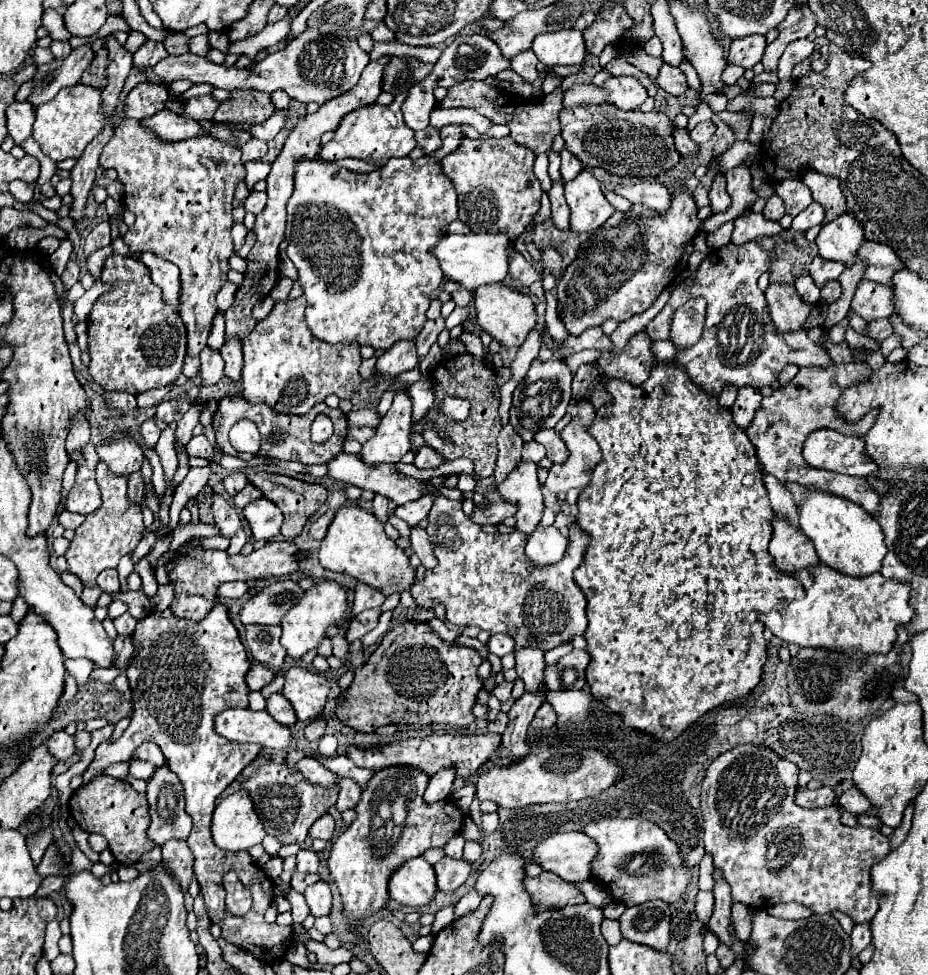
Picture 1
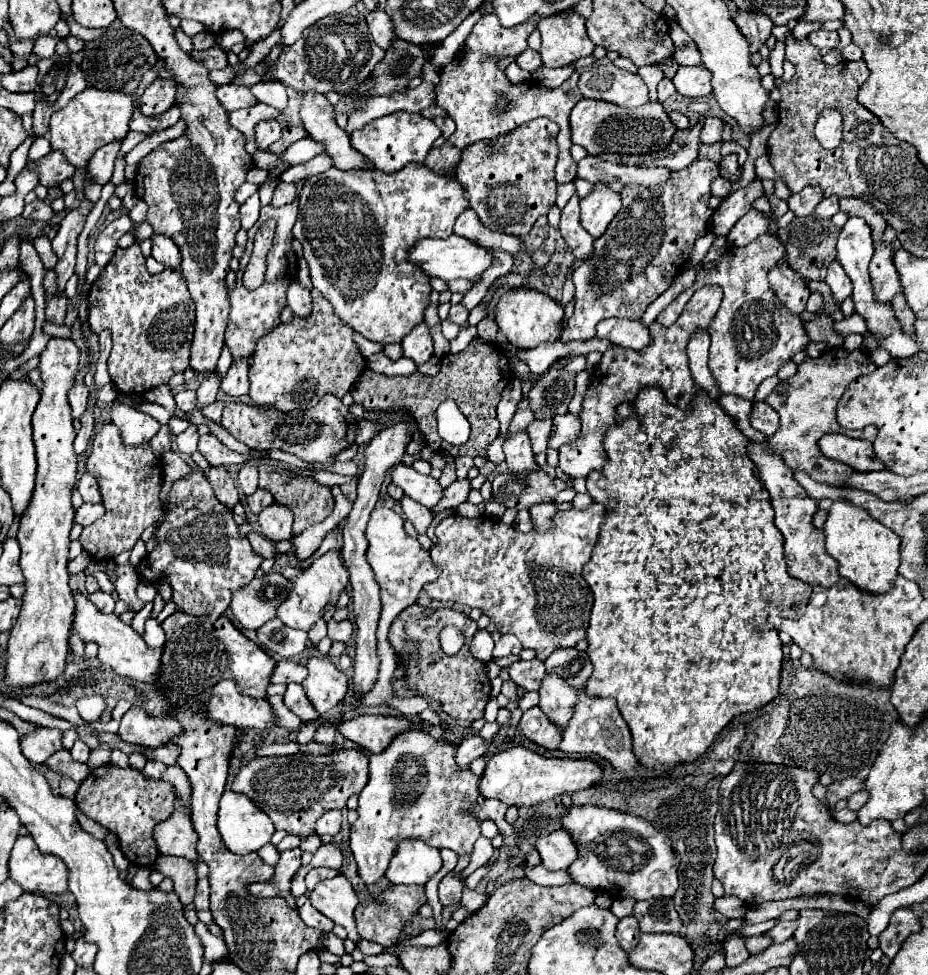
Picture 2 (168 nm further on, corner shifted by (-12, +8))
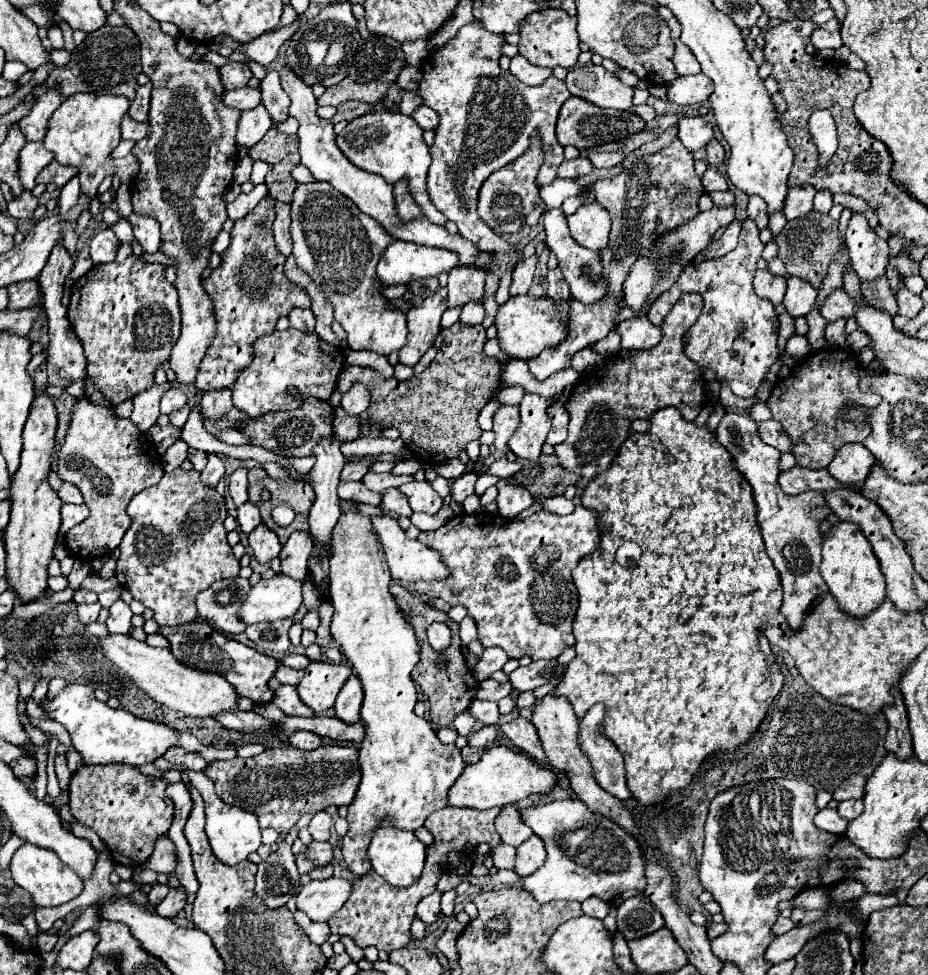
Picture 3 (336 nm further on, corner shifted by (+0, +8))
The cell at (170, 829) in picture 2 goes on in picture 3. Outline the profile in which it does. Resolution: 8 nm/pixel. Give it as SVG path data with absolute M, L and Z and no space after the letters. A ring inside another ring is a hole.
M167 836L157 838L155 840L155 850L153 850L151 858L145 862L145 868L169 874L169 872L175 870L175 866L177 866L177 854L175 854L173 842Z

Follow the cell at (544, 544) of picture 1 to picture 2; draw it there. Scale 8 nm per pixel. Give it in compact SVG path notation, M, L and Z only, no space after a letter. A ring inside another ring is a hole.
M533 504L533 508L529 508L531 520L539 528L551 528L551 518L555 512L557 510L553 504Z

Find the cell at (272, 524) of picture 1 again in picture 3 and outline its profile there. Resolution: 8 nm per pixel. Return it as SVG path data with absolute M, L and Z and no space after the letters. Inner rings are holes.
M259 524L249 534L249 546L253 548L253 554L259 562L269 562L271 558L279 556L279 550L281 550L277 534L273 534L265 524Z

